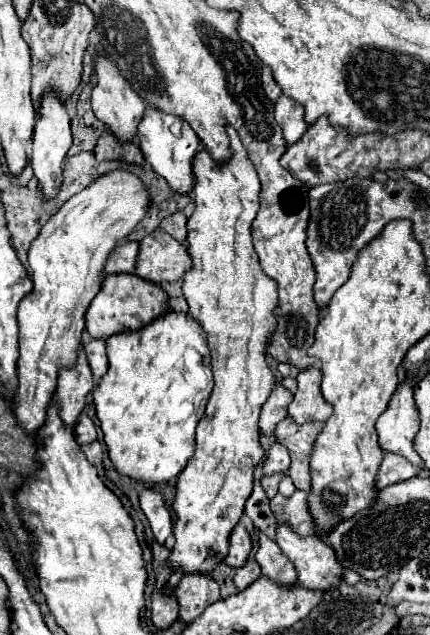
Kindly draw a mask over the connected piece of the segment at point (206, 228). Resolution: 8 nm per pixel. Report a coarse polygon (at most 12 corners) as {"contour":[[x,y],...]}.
{"contour":[[194,157],[188,313],[214,391],[178,475],[170,563],[212,571],[252,493],[276,379],[254,165]]}

